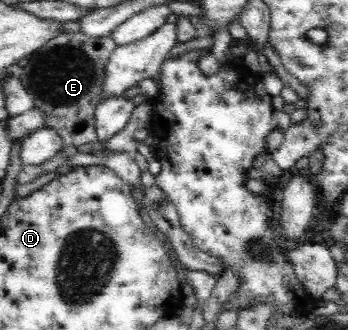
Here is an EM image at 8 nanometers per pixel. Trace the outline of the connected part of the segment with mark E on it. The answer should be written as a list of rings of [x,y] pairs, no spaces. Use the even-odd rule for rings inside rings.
[[[80,32],[64,33],[58,39],[44,44],[40,51],[36,51],[30,57],[31,63],[22,71],[21,83],[34,101],[34,108],[44,112],[46,126],[56,130],[62,138],[64,147],[70,147],[72,151],[81,145],[91,144],[98,140],[95,110],[102,101],[102,87],[105,79],[105,69],[108,59],[111,59],[117,45],[110,36],[90,38],[89,35]]]

